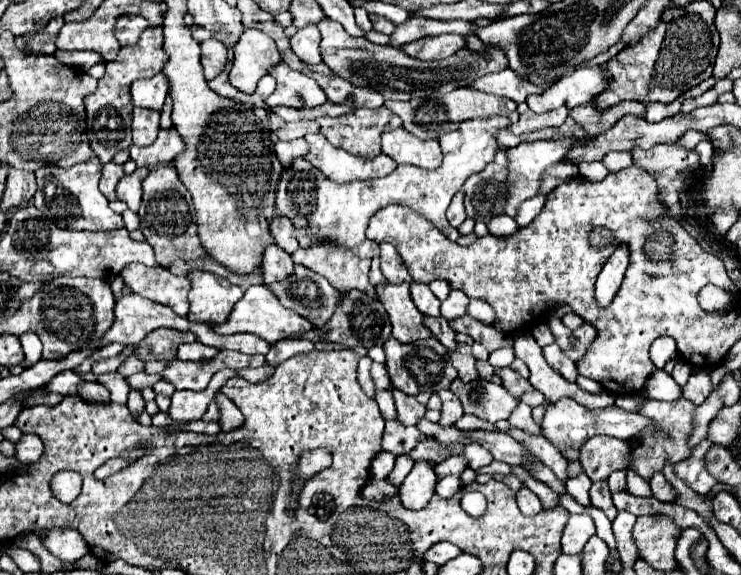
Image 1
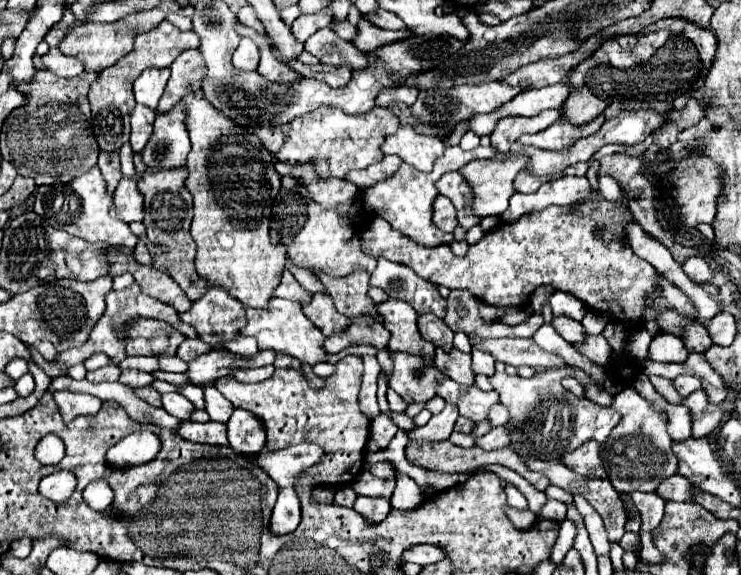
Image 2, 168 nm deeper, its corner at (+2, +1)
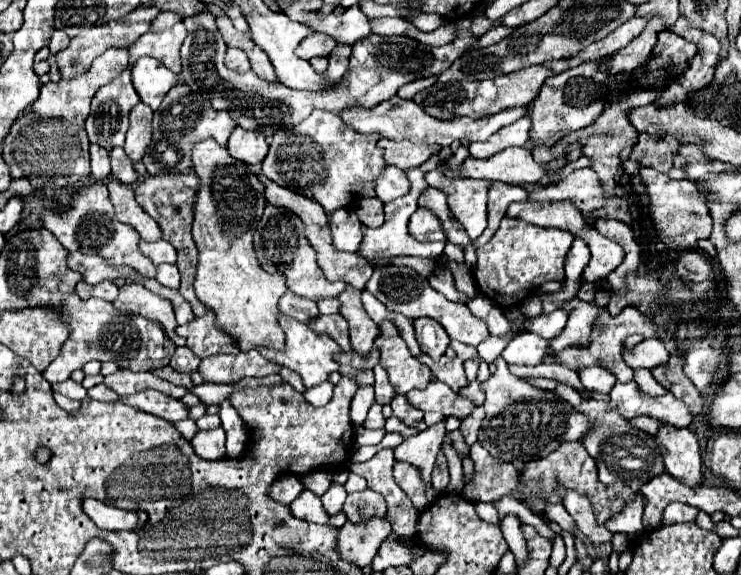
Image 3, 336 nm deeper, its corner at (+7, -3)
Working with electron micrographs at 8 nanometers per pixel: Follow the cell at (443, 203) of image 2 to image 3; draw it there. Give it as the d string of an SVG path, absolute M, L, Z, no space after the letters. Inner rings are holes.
M416 209L414 215L408 221L408 231L416 241L442 241L444 243L444 231L440 229L440 221L434 213L428 213L426 209Z

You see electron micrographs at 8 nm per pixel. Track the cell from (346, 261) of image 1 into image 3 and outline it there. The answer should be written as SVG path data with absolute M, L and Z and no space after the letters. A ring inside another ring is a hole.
M350 285L340 293L340 303L342 303L342 317L350 325L350 341L356 353L362 357L372 349L374 339L378 337L378 325L368 317L362 301L360 301L360 291L352 289Z

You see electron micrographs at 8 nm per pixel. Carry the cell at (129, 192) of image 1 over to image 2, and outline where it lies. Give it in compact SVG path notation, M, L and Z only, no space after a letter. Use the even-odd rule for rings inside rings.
M123 177L113 193L113 199L115 199L115 207L121 221L125 223L143 221L143 197L137 189L135 179Z

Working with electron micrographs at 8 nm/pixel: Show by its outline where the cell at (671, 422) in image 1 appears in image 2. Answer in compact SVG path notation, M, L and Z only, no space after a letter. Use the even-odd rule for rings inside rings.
M629 385L613 399L613 409L621 413L621 425L613 429L609 435L609 441L601 447L601 459L603 467L607 471L607 477L611 485L615 485L617 491L629 493L629 491L655 491L655 479L671 477L677 471L677 455L673 453L673 439L667 433L667 413L657 411L651 401L643 399L639 391ZM627 447L637 447L637 453L625 453Z

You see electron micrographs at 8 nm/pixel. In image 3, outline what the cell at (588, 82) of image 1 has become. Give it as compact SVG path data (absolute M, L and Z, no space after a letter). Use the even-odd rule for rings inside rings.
M398 95L372 107L372 109L344 109L338 113L342 117L342 121L346 125L350 125L352 129L356 129L358 133L364 133L364 135L370 135L370 133L378 133L386 139L392 139L392 141L412 141L412 143L438 143L442 147L448 147L452 145L456 139L466 139L466 141L486 141L492 133L496 133L500 127L520 119L526 115L526 107L516 107L516 109L506 109L506 111L500 111L496 115L490 115L490 117L480 117L480 119L472 119L472 117L454 117L454 119L448 119L448 121L440 121L440 119L434 119L430 117L428 113L424 113L424 109L420 109L420 105L416 105L414 101L406 101L406 99L400 99Z

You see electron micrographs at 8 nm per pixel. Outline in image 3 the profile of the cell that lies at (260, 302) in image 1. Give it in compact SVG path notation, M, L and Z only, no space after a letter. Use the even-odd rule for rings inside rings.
M280 315L280 327L286 333L286 349L284 351L274 351L274 349L262 347L260 353L266 359L270 359L272 363L278 363L282 367L288 367L288 369L296 371L302 377L302 383L306 387L314 387L314 385L326 381L330 373L338 371L338 363L334 361L334 355L340 353L342 349L340 349L340 345L334 339L330 339L328 335L318 335L308 325L304 325L300 321L292 321L292 317L284 317L284 315Z

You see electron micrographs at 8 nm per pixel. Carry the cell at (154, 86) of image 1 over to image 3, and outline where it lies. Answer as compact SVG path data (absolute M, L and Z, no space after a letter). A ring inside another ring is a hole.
M140 57L132 65L132 83L140 99L152 109L158 109L164 95L178 83L178 75L152 57Z

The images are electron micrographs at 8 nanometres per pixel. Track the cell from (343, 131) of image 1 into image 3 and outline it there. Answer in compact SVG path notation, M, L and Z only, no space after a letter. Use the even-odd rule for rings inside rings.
M314 109L308 119L292 129L280 129L268 137L270 151L262 161L262 173L288 187L294 193L316 199L326 213L338 209L352 209L364 197L376 197L376 177L386 167L380 149L376 147L380 137L360 135L352 127L344 125L336 113Z

